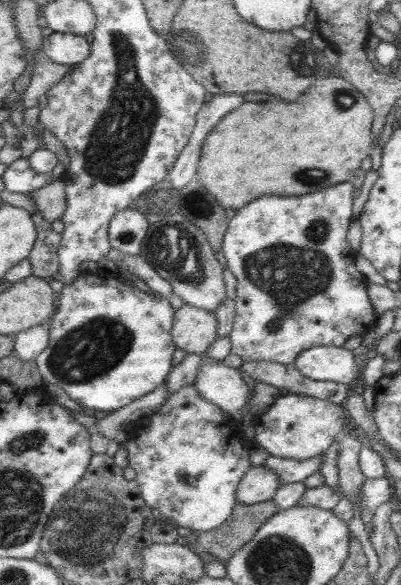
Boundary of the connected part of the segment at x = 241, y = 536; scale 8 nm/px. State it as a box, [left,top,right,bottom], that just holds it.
[197,500,279,563]

